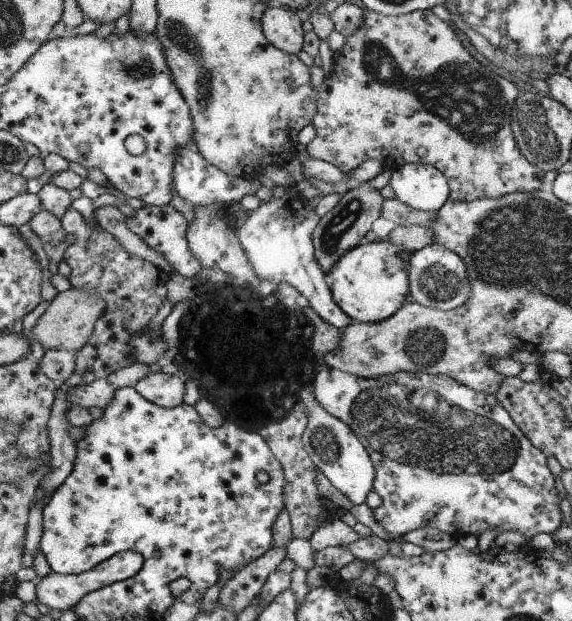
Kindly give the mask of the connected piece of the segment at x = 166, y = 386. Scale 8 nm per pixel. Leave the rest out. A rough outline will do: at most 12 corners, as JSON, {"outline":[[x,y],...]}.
{"outline":[[151,372],[134,385],[163,408],[184,403],[179,374]]}

